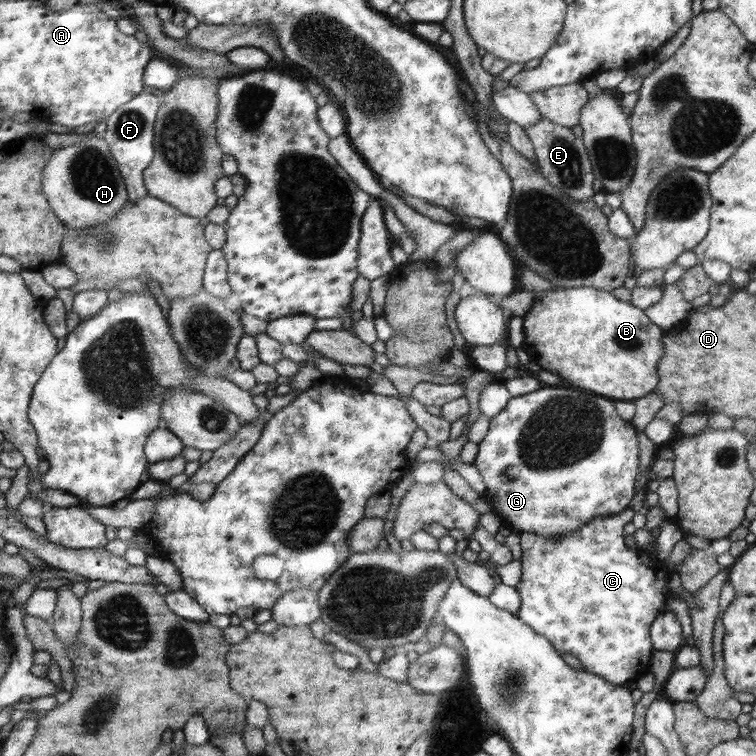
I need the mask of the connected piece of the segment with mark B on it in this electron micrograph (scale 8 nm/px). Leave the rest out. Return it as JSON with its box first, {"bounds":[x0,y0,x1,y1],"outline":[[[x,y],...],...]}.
{"bounds":[521,286,663,401],"outline":[[[590,286],[551,289],[537,293],[530,309],[522,316],[523,342],[521,348],[531,363],[559,378],[571,380],[571,384],[603,398],[614,401],[634,401],[650,394],[656,388],[656,366],[662,353],[663,331],[656,323],[649,322],[640,308],[629,302],[621,302],[609,291],[595,290]]]}

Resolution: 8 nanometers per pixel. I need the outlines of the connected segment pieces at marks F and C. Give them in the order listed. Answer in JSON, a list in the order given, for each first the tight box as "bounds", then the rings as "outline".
[{"bounds":[102,91,159,203],"outline":[[[142,91],[132,101],[121,105],[116,113],[111,114],[105,120],[107,126],[105,126],[106,130],[102,138],[108,143],[112,158],[116,160],[116,166],[123,176],[128,203],[135,203],[135,201],[143,198],[147,192],[142,181],[142,172],[151,163],[154,156],[153,124],[155,123],[155,114],[159,104],[157,97]]]},{"bounds":[515,509,667,685],"outline":[[[629,509],[617,514],[595,517],[566,535],[544,537],[529,531],[515,532],[519,536],[521,548],[521,580],[515,586],[521,602],[515,616],[533,633],[545,638],[557,654],[575,656],[583,670],[599,675],[614,685],[638,679],[647,673],[651,660],[649,628],[653,620],[661,614],[667,592],[667,568],[659,562],[657,588],[657,562],[649,558],[647,552],[639,554],[623,546],[621,528],[631,520],[633,514]]]}]

